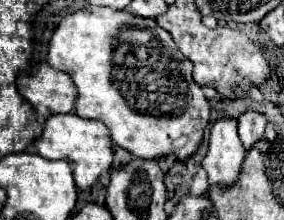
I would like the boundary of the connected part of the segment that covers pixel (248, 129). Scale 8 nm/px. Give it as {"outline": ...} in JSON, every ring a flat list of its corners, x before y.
{"outline":[[244,111,238,119,238,135,246,149,250,149,258,139,264,137,266,117,258,111]]}

